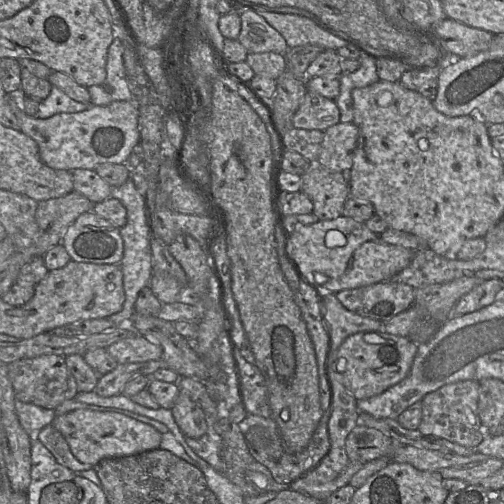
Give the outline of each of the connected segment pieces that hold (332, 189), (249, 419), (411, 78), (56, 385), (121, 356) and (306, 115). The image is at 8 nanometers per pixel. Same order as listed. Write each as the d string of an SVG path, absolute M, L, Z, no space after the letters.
M313 165L302 176L301 191L313 203L312 213L318 220L332 220L342 215L350 187L342 172Z
M328 406L328 409L323 412L308 446L297 453L289 453L285 450L279 427L272 417L261 417L247 414L245 419L240 423L240 430L244 435L250 454L259 463L269 469L273 479L281 484L290 484L314 468L328 453L330 449L330 439L328 434L330 415L331 406Z
M436 57L434 62L412 66L402 74L399 83L433 100L437 94L438 76L442 64L443 61Z
M42 355L35 358L17 360L8 364L8 377L12 384L16 401L55 410L64 401L75 399L79 391L74 377L65 364L64 358L57 355Z
M137 333L113 343L107 351L118 364L148 362L162 357L159 344Z
M311 91L306 92L292 118L293 127L306 130L325 131L339 122L340 111L335 100Z

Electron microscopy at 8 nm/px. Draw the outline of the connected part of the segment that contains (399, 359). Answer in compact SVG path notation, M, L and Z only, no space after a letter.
M358 332L340 345L334 362L335 372L357 400L368 399L383 393L408 375L417 349L418 344L409 337L386 332Z

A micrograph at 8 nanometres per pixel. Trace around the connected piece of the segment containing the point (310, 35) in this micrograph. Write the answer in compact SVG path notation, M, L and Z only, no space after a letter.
M254 10L254 12L282 35L290 49L297 46L314 45L337 50L349 44L319 21L296 14L280 14L262 10Z

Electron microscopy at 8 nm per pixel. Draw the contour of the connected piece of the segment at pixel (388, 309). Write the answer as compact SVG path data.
M385 281L341 290L335 295L347 310L386 322L413 305L415 289L405 283Z

